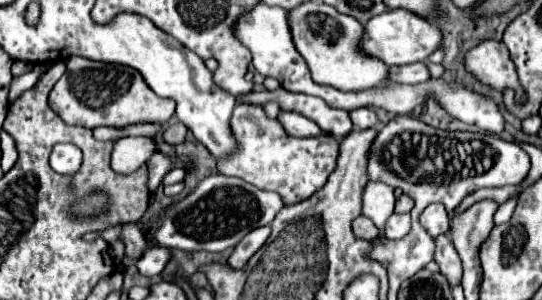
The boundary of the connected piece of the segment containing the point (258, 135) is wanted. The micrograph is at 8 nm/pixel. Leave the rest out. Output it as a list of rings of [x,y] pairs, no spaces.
[[[238,104],[232,112],[232,138],[236,140],[236,152],[216,160],[218,172],[236,176],[250,182],[256,188],[280,194],[286,206],[298,204],[320,190],[330,172],[336,168],[338,140],[334,136],[294,138],[284,134],[278,120],[270,120],[264,108]]]

